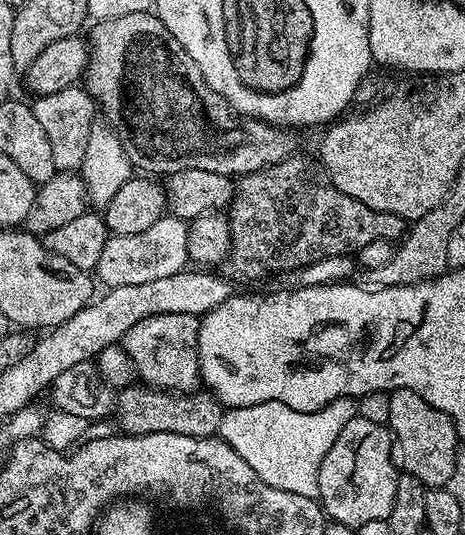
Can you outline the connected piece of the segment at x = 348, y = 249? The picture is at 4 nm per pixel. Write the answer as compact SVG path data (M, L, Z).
M294 153L289 158L279 161L275 165L265 167L262 171L252 171L246 175L240 176L235 183L235 198L228 208L227 220L229 222L230 233L232 235L232 250L231 262L228 274L230 276L238 275L241 279L265 279L268 275L277 275L288 273L311 265L315 261L319 261L323 257L335 257L336 255L353 255L359 253L363 249L363 245L371 245L371 241L376 239L391 239L394 241L400 240L406 234L407 223L406 220L401 219L395 213L387 213L386 211L376 211L367 205L363 205L363 201L355 201L355 197L351 197L347 193L343 193L343 189L339 189L329 180L329 175L325 172L324 167L316 158L308 159L302 153Z

